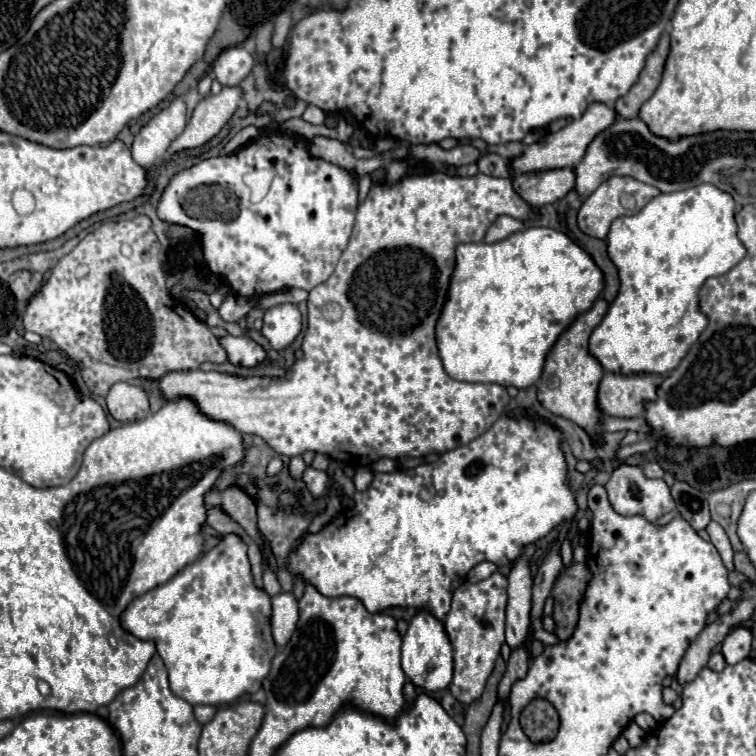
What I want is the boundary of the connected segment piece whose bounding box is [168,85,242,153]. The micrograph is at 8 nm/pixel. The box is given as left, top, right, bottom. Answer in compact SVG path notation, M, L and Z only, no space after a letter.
M222 87L218 95L204 97L188 121L184 133L170 143L168 153L178 153L184 149L196 149L208 143L212 137L220 133L220 129L228 123L228 119L238 109L242 101L242 89L236 87Z

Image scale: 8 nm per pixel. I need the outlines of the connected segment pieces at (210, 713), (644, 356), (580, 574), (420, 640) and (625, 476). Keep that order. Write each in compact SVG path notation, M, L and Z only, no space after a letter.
M196 705L194 707L194 715L196 715L196 719L204 725L204 723L208 723L212 717L214 717L214 713L216 713L216 709L212 707L212 705Z
M702 183L684 191L660 193L644 209L634 215L618 217L608 233L608 255L618 267L620 291L610 305L602 323L590 335L590 353L598 357L602 367L612 373L670 373L684 359L692 343L708 325L708 317L700 311L698 293L706 279L728 273L746 257L746 249L738 239L734 219L734 199L730 193Z
M574 563L570 569L564 569L558 581L554 583L552 595L554 595L554 621L556 621L556 637L560 641L566 641L572 637L578 615L580 615L580 603L584 599L584 589L590 581L590 571L582 563Z
M418 609L402 639L402 669L408 679L424 691L446 689L452 681L452 655L454 649L448 633L444 631L444 623L436 619L430 611Z
M634 465L618 467L612 473L610 481L606 483L606 491L608 491L610 505L620 515L642 515L644 519L654 523L658 517L662 517L662 515L666 515L666 513L676 509L676 503L674 503L674 499L670 495L668 485L664 483L664 479L646 479L642 469L634 467Z

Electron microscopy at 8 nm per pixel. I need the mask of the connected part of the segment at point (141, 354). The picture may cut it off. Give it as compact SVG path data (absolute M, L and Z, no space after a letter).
M146 215L130 221L104 223L90 231L68 255L52 269L48 281L30 299L24 313L26 331L52 339L62 351L80 365L82 379L92 395L106 395L118 381L156 381L170 371L192 371L204 361L224 363L226 351L210 327L198 321L184 305L182 315L166 291L166 279L160 261L160 241Z

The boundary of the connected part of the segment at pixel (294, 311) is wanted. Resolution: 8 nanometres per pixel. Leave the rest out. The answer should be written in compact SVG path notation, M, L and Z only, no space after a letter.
M282 303L266 311L262 335L278 351L286 349L302 329L302 315L298 305Z

